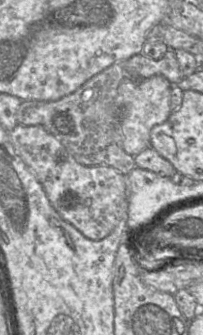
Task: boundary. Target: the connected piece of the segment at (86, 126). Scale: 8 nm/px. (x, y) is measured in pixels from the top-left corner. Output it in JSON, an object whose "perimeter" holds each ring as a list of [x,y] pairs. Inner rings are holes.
{"perimeter":[[[169,48],[159,60],[141,53],[116,62],[59,100],[23,101],[16,114],[17,122],[26,126],[43,126],[82,165],[107,165],[126,176],[136,167],[136,163],[135,157],[123,149],[118,87],[124,80],[142,80],[155,75],[164,76],[172,85],[177,85],[184,79],[174,50]]]}

